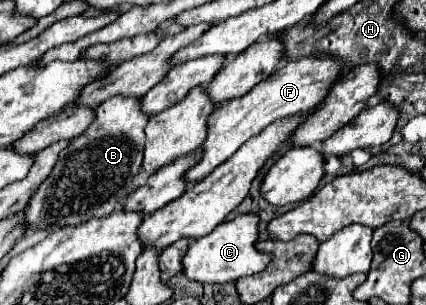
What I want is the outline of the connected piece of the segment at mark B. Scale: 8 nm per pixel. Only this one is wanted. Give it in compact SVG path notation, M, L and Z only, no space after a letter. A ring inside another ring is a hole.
M116 95L96 109L96 121L60 153L52 175L38 187L24 209L32 231L42 227L58 229L80 225L92 217L104 217L114 211L116 201L132 193L132 179L142 165L142 147L146 141L144 127L148 115L140 107L140 97Z

